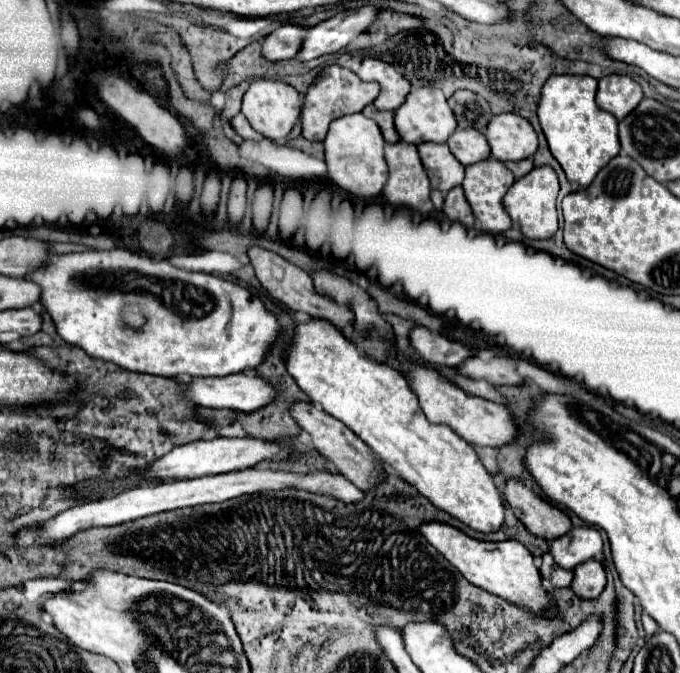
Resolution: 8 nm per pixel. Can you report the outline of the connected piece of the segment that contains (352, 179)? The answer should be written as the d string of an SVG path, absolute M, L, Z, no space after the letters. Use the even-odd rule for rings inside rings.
M362 112L336 118L330 124L328 136L324 140L324 154L328 176L334 184L362 198L376 198L382 194L382 188L388 180L388 166L384 160L382 132L372 118L366 118Z

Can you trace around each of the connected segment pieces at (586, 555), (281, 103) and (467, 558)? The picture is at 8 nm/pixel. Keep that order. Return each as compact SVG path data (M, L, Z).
M580 526L568 530L564 536L550 540L550 554L554 560L568 570L574 570L578 564L598 558L602 552L602 536L596 528Z
M254 80L248 86L242 100L242 114L248 118L250 126L270 140L280 140L290 134L290 130L300 118L300 108L302 108L302 102L296 88L278 80Z
M422 524L420 532L424 538L452 564L460 570L460 574L474 586L482 588L488 594L494 594L516 608L538 616L538 618L554 618L558 614L558 606L554 604L554 598L550 590L542 586L542 576L538 566L534 566L534 558L528 552L524 544L518 544L518 540L506 540L506 542L480 542L468 538L464 532L448 526L448 524Z

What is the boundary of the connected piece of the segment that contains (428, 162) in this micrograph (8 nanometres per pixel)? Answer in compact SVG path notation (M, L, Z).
M426 142L418 146L422 164L428 172L430 184L432 188L440 190L440 192L448 192L454 186L462 184L464 180L464 166L452 156L450 148L446 144L434 144L434 142Z

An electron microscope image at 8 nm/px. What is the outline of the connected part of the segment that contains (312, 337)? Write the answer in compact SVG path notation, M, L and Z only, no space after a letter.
M308 320L308 322L298 322L298 328L296 328L296 334L294 334L294 346L290 348L290 352L288 352L288 362L286 362L286 368L288 368L288 372L294 376L294 380L296 380L296 384L312 398L312 402L316 404L316 406L320 406L324 412L328 412L330 416L334 416L336 420L340 420L340 422L344 422L358 438L362 438L370 448L372 448L372 452L386 464L386 466L390 466L390 468L394 468L396 472L400 472L400 476L408 482L408 484L412 484L422 496L426 496L436 508L440 508L440 510L444 510L446 514L450 514L452 518L456 518L456 520L460 520L462 524L466 524L468 528L472 528L472 530L476 530L476 532L482 532L482 534L488 534L488 532L496 532L496 530L500 530L502 528L502 524L504 524L504 504L502 504L502 498L500 498L500 492L496 490L496 486L494 486L494 482L492 482L492 476L486 472L486 468L484 468L484 464L482 464L482 460L478 458L478 454L476 454L476 450L466 442L466 440L462 440L450 426L446 426L446 424L430 424L428 420L426 420L426 416L424 416L424 412L422 412L422 408L420 408L420 404L418 404L418 396L414 394L414 390L410 388L410 384L408 384L408 380L396 370L396 368L392 368L390 364L378 364L378 362L374 362L374 360L366 360L356 348L354 348L354 344L350 344L350 340L344 340L344 336L338 332L338 328L334 328L330 322L324 322L324 320Z

